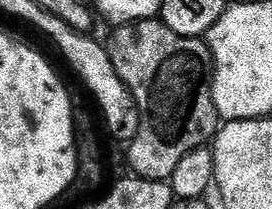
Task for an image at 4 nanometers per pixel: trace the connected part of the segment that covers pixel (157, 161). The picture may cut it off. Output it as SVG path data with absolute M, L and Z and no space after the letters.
M160 19L133 21L131 25L119 25L113 30L108 52L116 75L125 83L126 90L132 95L134 106L138 108L140 123L134 132L134 138L128 142L130 149L126 157L130 160L133 176L149 181L169 182L172 171L176 171L180 159L193 149L199 148L206 136L215 132L216 114L213 103L213 83L211 76L215 70L213 55L202 37L176 35Z

